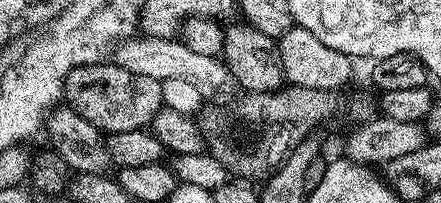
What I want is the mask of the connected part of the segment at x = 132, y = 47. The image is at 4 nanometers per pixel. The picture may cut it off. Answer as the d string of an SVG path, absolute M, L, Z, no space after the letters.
M139 35L137 38L123 40L115 47L112 60L124 70L132 70L132 74L144 74L148 78L156 78L161 81L168 78L181 78L183 82L192 82L192 86L196 86L196 90L200 90L204 98L218 96L221 92L235 87L230 71L219 57L196 54L188 50L186 43L178 38L165 40Z

